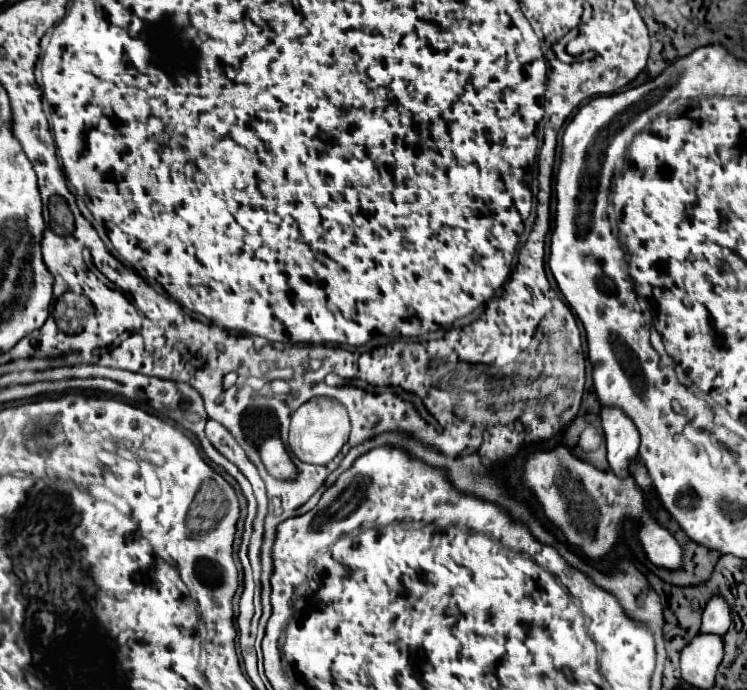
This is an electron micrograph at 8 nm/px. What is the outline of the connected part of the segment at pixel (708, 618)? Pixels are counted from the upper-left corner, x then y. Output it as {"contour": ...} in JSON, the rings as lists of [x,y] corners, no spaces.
{"contour":[[[714,594],[706,602],[706,608],[704,608],[704,614],[702,614],[702,628],[700,628],[700,632],[702,634],[724,636],[728,626],[730,626],[730,608],[728,608],[724,596]]]}

